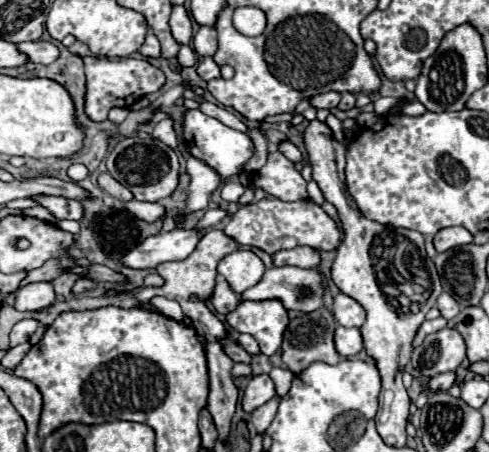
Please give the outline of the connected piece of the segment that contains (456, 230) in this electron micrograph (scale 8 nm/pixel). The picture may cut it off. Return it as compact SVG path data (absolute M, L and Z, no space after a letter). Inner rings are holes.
M445 227L433 235L433 245L437 253L443 253L447 249L453 249L471 241L473 241L473 235L465 227Z

